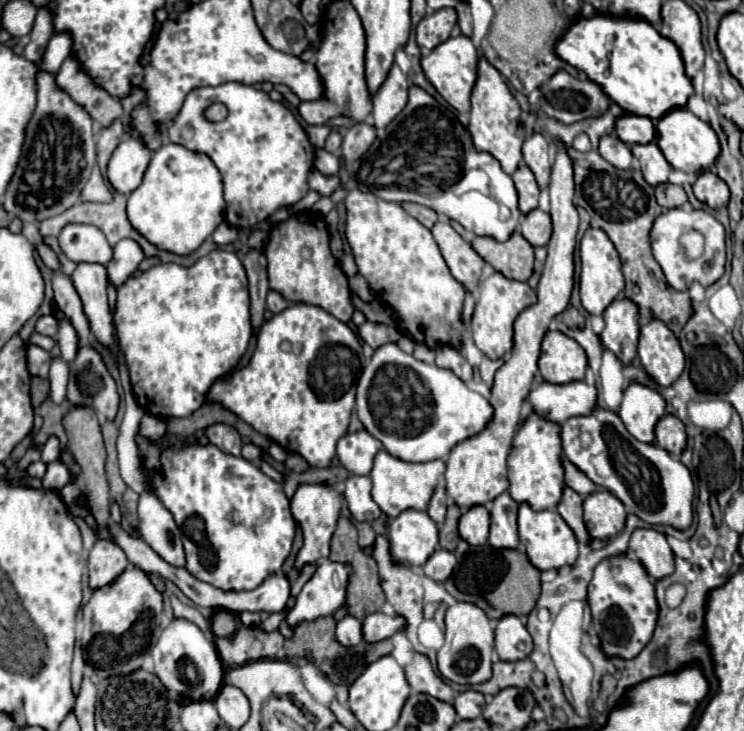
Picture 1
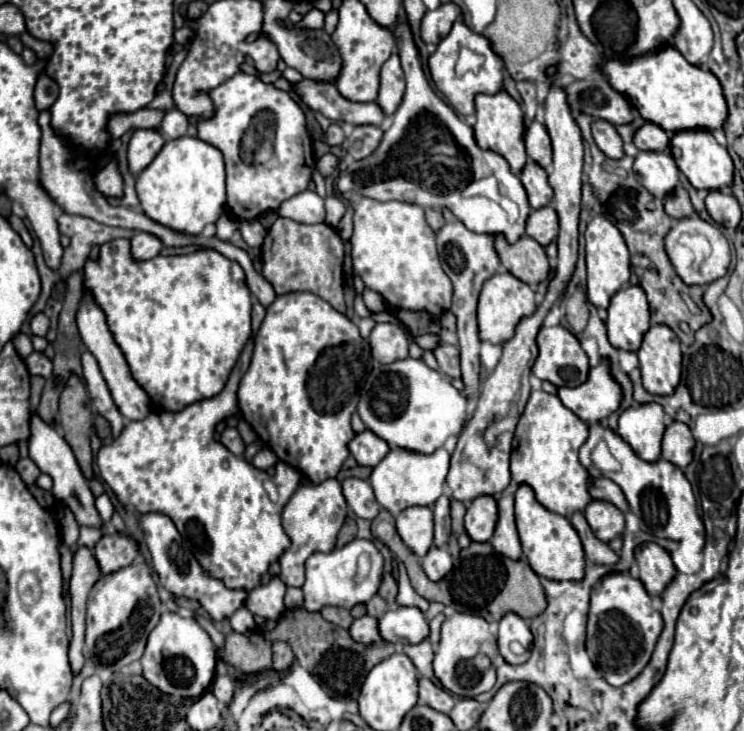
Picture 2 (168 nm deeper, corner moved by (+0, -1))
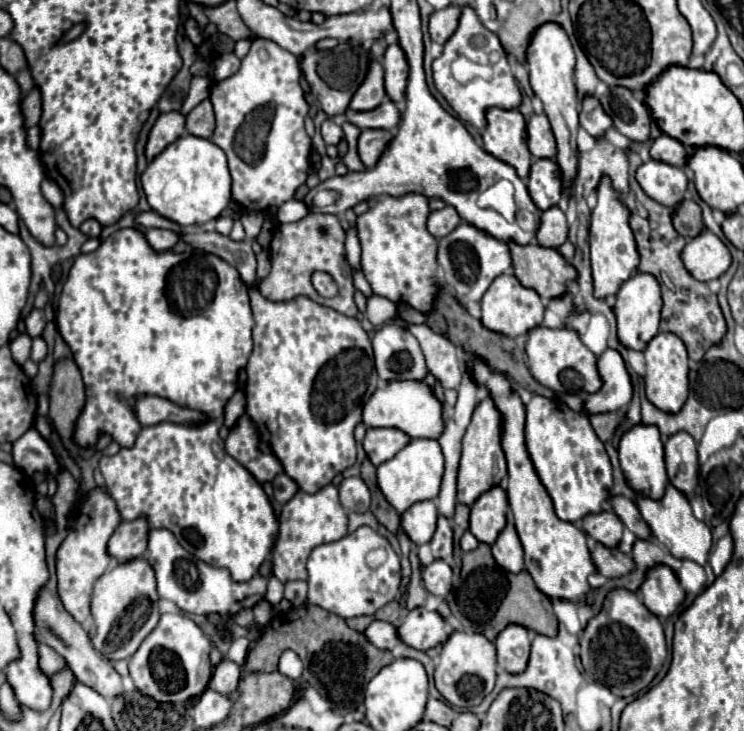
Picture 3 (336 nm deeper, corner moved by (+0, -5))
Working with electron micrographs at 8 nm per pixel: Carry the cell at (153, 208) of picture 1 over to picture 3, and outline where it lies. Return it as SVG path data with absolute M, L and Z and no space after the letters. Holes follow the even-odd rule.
M182 135L168 145L140 175L148 205L158 215L182 225L202 227L218 219L230 203L230 173L224 151L208 139Z

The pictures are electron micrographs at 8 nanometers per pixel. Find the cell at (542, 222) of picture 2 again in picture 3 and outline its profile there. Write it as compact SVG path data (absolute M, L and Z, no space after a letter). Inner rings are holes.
M550 207L550 209L542 211L540 227L536 233L536 239L542 247L558 249L566 241L566 233L568 233L566 215L558 207Z

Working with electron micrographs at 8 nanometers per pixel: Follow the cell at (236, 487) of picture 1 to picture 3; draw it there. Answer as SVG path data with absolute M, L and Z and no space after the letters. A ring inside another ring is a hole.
M224 415L196 425L162 421L152 427L142 427L130 449L122 447L116 455L100 457L100 471L122 521L146 517L150 527L170 529L186 551L212 567L228 569L232 581L244 583L250 581L258 573L258 567L270 557L278 539L278 519L262 485L246 467L226 453L224 441L218 435L222 423Z

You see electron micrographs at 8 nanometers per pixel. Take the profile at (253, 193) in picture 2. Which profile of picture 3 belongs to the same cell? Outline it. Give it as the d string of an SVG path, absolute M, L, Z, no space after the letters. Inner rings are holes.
M254 39L250 53L242 59L240 71L224 81L214 83L210 101L216 115L212 143L218 145L228 157L232 175L232 203L240 205L242 211L264 211L294 199L298 187L306 183L310 171L308 155L312 149L312 139L304 131L308 103L300 87L298 59L292 57L292 53L284 53L284 49L280 49L274 41ZM262 105L274 107L274 125L264 145L264 159L258 165L248 165L236 155L234 137L240 125L246 121L246 115Z

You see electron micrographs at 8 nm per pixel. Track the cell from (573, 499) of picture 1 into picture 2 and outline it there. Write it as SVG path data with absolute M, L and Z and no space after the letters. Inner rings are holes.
M574 513L570 517L570 523L578 531L578 535L582 539L582 545L584 545L584 551L586 551L586 557L592 563L596 563L596 565L614 565L620 559L618 553L614 553L606 543L602 543L600 539L594 537L594 533L590 531L590 527L588 527L582 513Z

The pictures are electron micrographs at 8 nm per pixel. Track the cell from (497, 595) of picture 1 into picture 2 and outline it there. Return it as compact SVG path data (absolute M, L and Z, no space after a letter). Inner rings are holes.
M472 543L460 551L460 565L442 581L432 581L428 601L444 603L460 613L484 617L488 623L500 621L506 613L516 613L522 619L534 619L546 609L546 595L540 577L532 571L526 559L512 561L488 549L488 543Z

